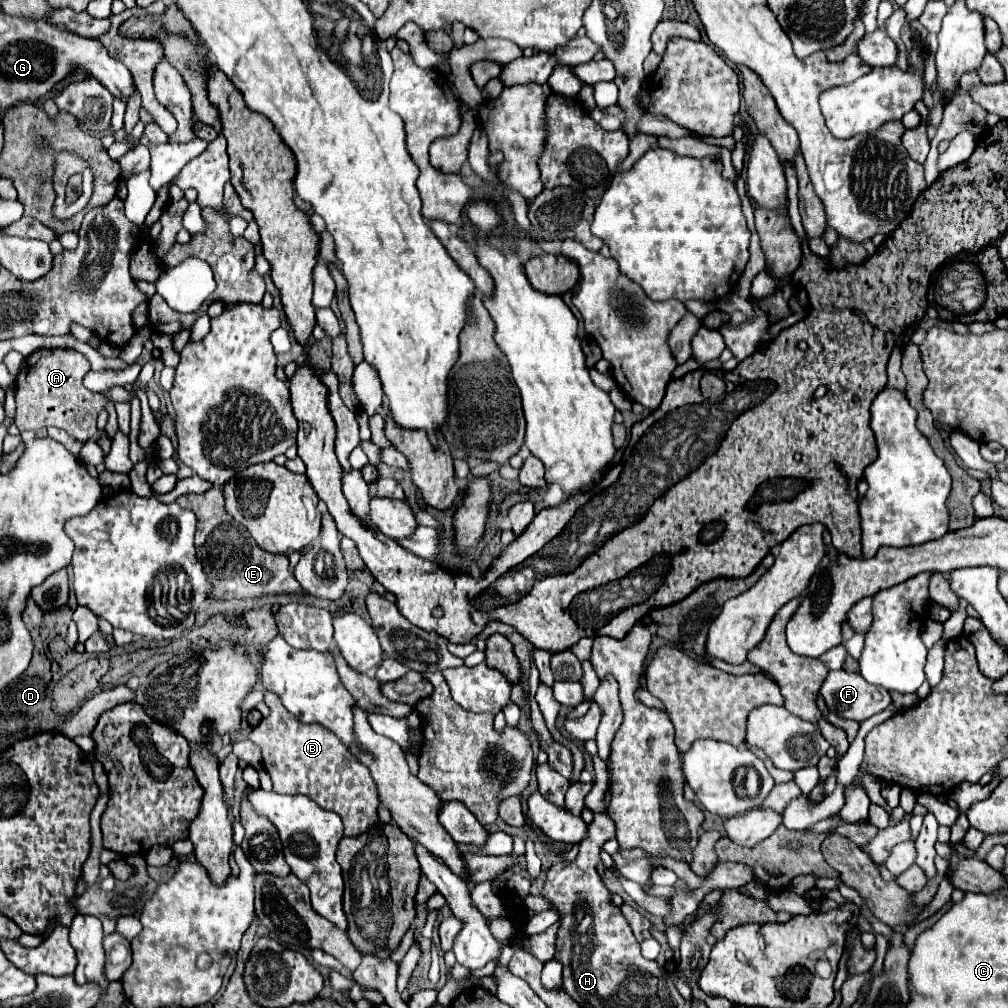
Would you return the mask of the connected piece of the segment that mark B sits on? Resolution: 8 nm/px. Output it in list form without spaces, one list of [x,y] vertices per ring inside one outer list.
[[[265,692],[265,704],[271,708],[271,714],[253,728],[249,738],[263,750],[263,766],[273,780],[273,790],[279,794],[305,794],[323,810],[339,814],[345,836],[359,836],[377,824],[377,808],[381,802],[369,768],[365,768],[327,728],[297,722],[273,692]]]

